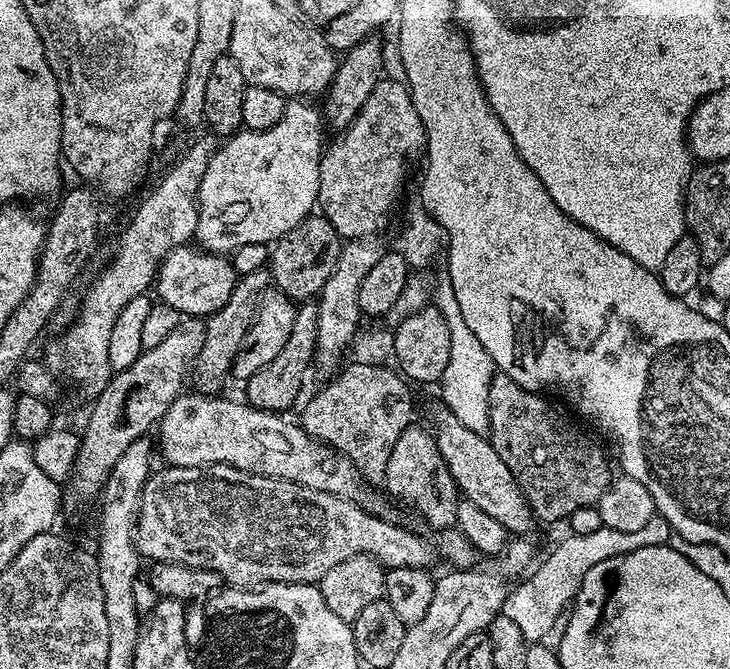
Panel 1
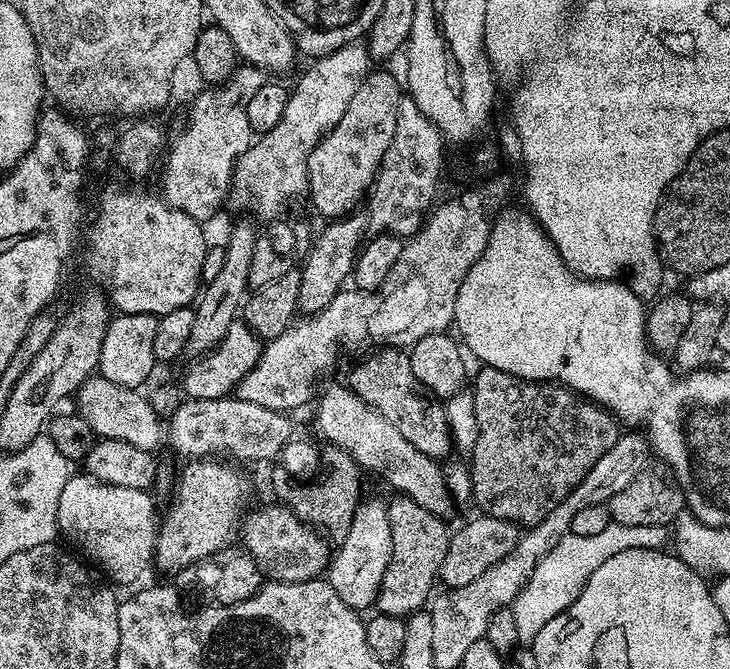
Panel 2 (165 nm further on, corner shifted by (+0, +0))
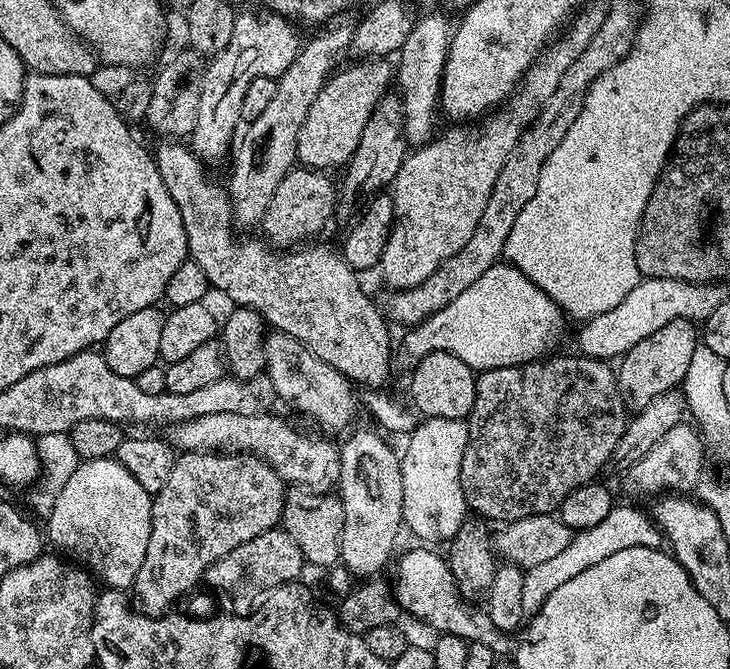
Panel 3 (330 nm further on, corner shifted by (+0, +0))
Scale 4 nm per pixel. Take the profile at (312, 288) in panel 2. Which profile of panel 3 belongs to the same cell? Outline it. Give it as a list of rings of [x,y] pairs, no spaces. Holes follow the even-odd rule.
[[[389,90],[385,92],[383,98],[377,102],[374,106],[374,114],[370,114],[370,122],[366,122],[366,126],[362,130],[362,138],[358,138],[358,150],[354,150],[354,154],[348,159],[348,163],[346,167],[343,169],[344,172],[344,184],[342,180],[342,187],[338,192],[338,212],[339,215],[344,215],[351,217],[353,215],[352,207],[356,204],[356,199],[359,196],[364,196],[363,198],[371,197],[373,194],[379,193],[381,190],[387,189],[389,185],[391,185],[392,181],[396,179],[396,175],[398,174],[398,170],[402,166],[402,162],[404,161],[404,157],[408,155],[410,151],[410,145],[407,140],[404,138],[404,111],[402,110],[402,102],[400,101],[399,95],[395,91]]]

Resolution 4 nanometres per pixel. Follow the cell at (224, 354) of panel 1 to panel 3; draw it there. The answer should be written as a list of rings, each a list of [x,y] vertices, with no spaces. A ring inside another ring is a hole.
[[[296,166],[278,182],[278,190],[274,190],[270,206],[266,206],[262,225],[263,239],[271,247],[291,250],[319,237],[316,235],[327,226],[332,212],[334,216],[338,208],[338,184],[328,176],[331,175],[324,170]]]

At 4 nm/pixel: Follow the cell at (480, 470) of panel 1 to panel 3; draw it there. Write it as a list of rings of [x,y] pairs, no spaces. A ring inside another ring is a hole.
[[[164,142],[160,149],[155,149],[154,159],[158,166],[158,174],[162,174],[162,182],[166,182],[166,190],[170,190],[170,198],[174,198],[174,206],[178,206],[178,214],[182,214],[182,226],[186,226],[186,242],[188,243],[188,254],[191,260],[198,262],[198,266],[202,266],[202,270],[206,273],[209,285],[213,289],[216,288],[224,296],[229,296],[233,301],[233,305],[242,308],[254,308],[260,313],[264,319],[265,325],[271,326],[277,333],[290,335],[298,340],[302,346],[306,346],[314,353],[322,362],[328,363],[334,370],[341,372],[348,381],[355,382],[357,385],[364,384],[365,389],[378,388],[383,389],[384,384],[388,380],[388,375],[392,372],[392,336],[388,333],[388,328],[384,325],[386,316],[383,311],[376,309],[376,304],[370,297],[364,293],[364,288],[360,285],[361,277],[355,268],[352,268],[344,261],[343,255],[339,251],[336,252],[332,248],[327,248],[324,244],[316,244],[320,242],[308,242],[303,246],[297,246],[291,250],[277,250],[269,246],[263,239],[257,240],[236,240],[238,235],[237,229],[232,222],[232,203],[228,197],[228,189],[223,183],[220,184],[212,176],[204,173],[206,168],[205,161],[201,160],[191,147],[184,142]]]

